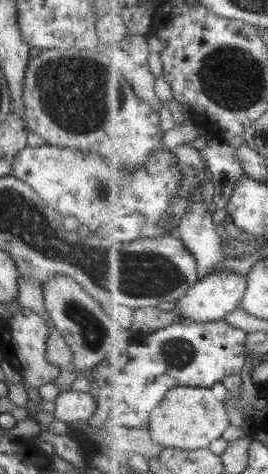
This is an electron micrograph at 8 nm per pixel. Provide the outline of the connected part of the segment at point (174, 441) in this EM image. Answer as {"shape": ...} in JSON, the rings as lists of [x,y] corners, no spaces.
{"shape":[[[178,386],[172,388],[165,397],[163,402],[157,405],[154,412],[150,415],[150,424],[152,438],[155,438],[157,446],[164,444],[165,447],[179,448],[183,450],[208,449],[213,440],[221,438],[225,430],[229,428],[229,414],[224,401],[219,401],[213,395],[211,388],[193,388],[188,386]]]}

